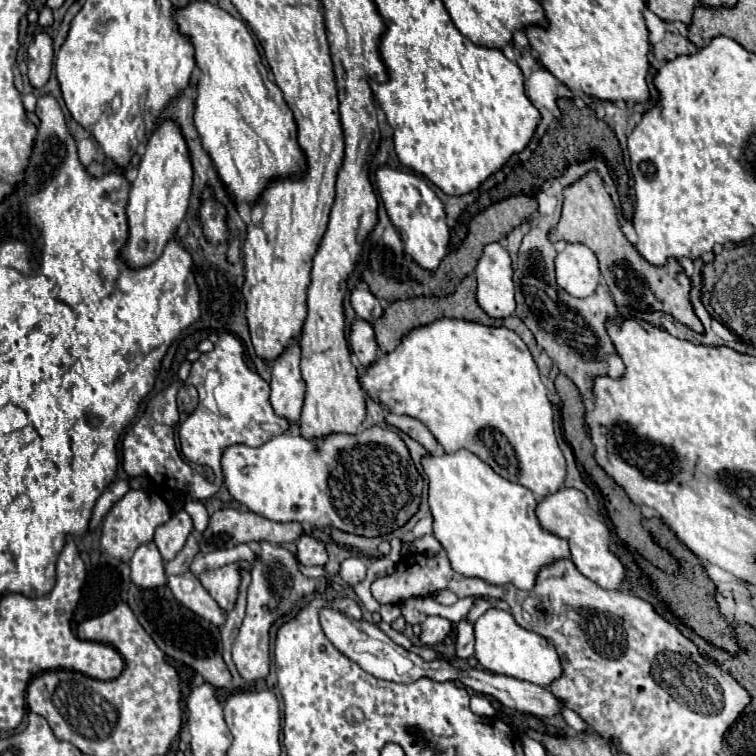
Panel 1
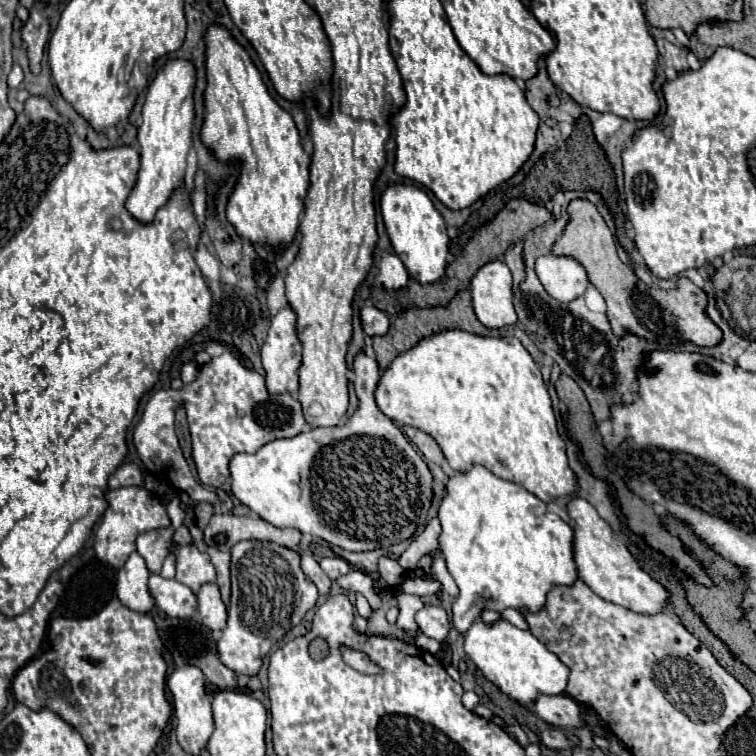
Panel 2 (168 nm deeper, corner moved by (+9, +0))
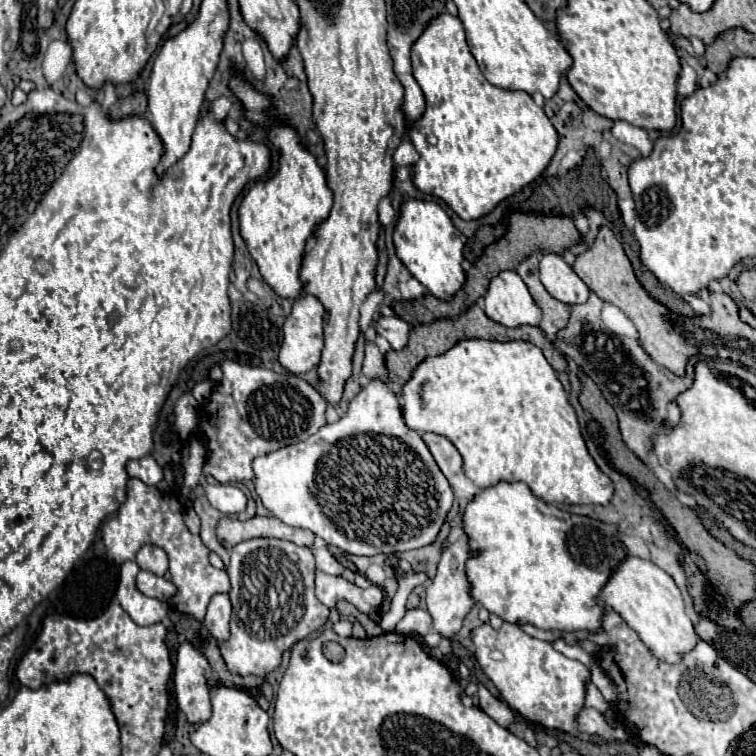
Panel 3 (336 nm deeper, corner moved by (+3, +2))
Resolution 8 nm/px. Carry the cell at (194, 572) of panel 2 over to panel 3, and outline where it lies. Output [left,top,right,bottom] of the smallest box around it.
[102,478,230,620]

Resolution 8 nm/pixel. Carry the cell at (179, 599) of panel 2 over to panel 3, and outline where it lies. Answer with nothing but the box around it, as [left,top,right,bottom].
[136,570,176,600]

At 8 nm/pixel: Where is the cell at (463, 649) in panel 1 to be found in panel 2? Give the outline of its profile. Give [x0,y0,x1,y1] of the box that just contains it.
[438,464,578,634]

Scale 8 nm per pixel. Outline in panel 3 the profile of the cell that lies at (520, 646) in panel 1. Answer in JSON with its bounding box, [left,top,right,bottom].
[472,622,590,734]

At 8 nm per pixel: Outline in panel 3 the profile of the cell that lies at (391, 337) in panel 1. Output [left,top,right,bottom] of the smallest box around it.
[386,306,568,386]

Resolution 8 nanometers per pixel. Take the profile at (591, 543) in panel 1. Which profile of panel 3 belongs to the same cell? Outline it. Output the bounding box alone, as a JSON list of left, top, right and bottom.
[600,556,700,664]

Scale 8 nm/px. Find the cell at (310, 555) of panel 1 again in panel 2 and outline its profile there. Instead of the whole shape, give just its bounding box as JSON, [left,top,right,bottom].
[300,552,332,594]

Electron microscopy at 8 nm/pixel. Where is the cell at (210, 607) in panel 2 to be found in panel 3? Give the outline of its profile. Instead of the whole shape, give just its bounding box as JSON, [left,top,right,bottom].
[204,594,230,640]

